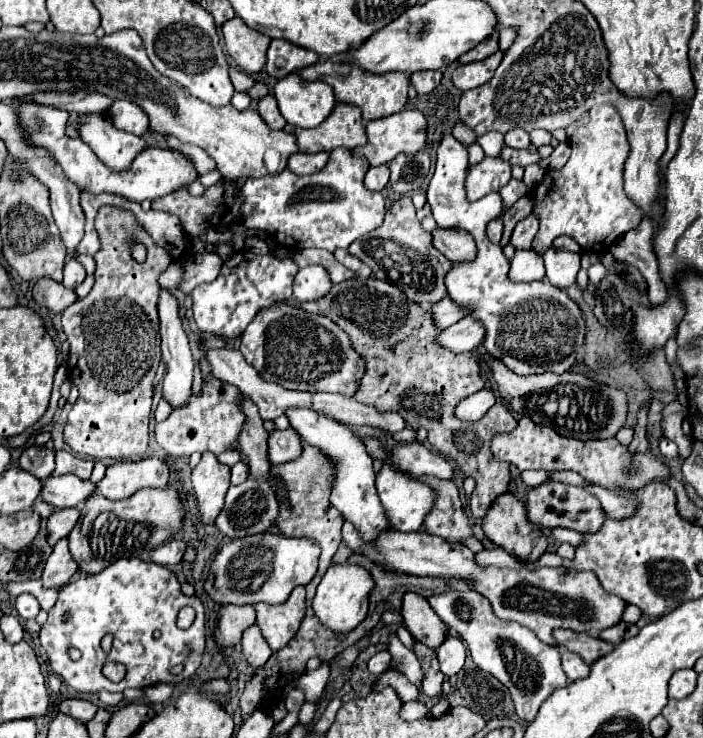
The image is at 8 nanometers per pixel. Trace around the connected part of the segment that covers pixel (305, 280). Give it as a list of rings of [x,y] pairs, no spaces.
[[[307,266],[297,272],[293,284],[293,296],[297,298],[297,302],[311,302],[325,296],[331,286],[333,284],[323,266]]]

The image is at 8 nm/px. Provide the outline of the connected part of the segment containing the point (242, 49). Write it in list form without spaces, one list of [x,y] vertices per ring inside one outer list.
[[[235,16],[223,24],[223,40],[229,56],[247,74],[257,74],[265,66],[265,52],[271,38],[251,30],[245,22],[241,22],[241,18]]]

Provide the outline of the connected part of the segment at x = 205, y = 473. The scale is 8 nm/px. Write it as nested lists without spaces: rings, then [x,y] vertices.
[[[203,454],[201,462],[193,468],[193,488],[203,524],[215,524],[217,514],[223,510],[225,494],[229,488],[229,466],[219,464],[215,454]]]

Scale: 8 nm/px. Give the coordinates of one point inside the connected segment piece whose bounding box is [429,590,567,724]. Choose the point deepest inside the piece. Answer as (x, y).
(531, 670)

